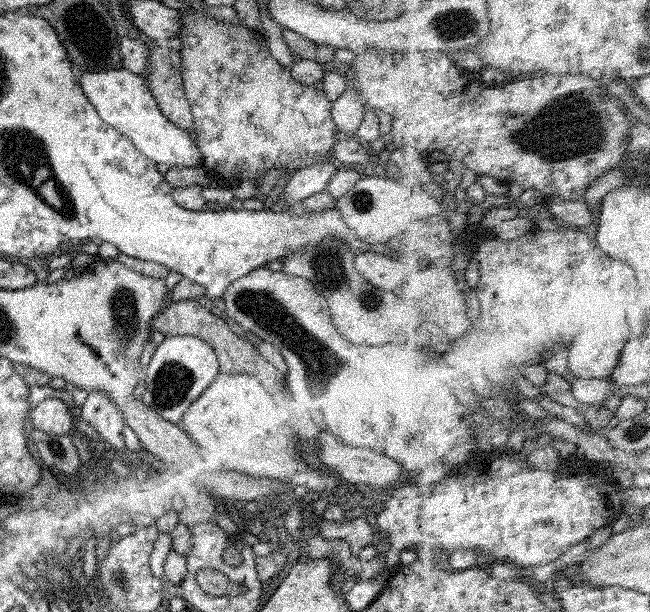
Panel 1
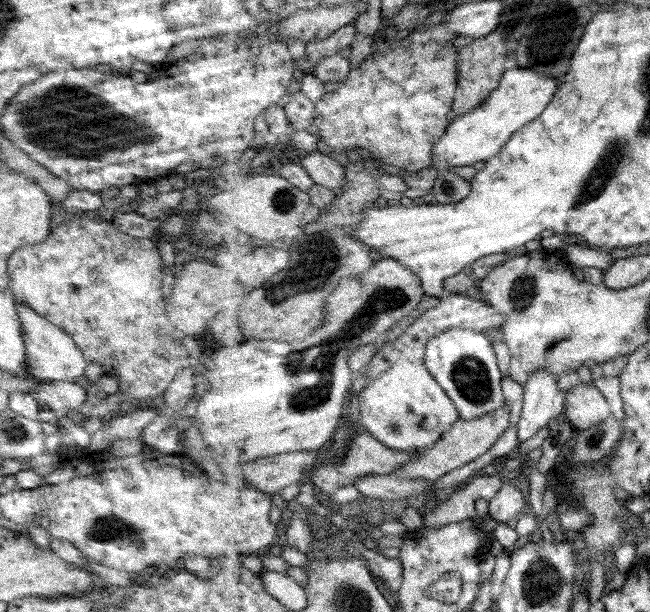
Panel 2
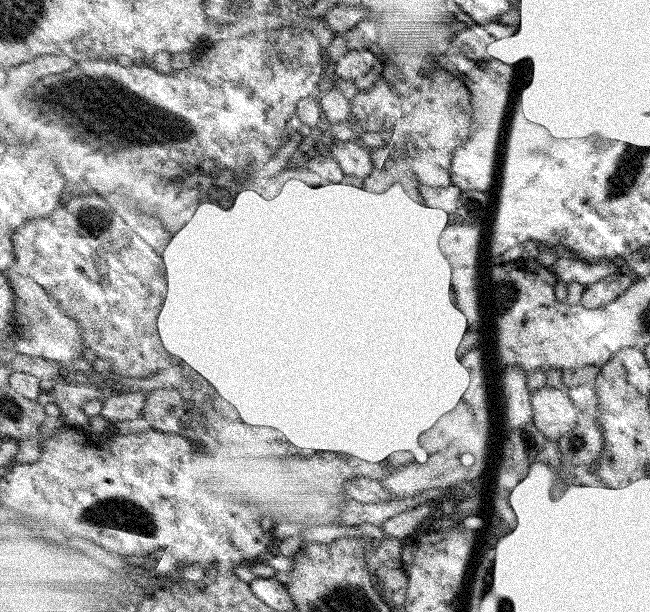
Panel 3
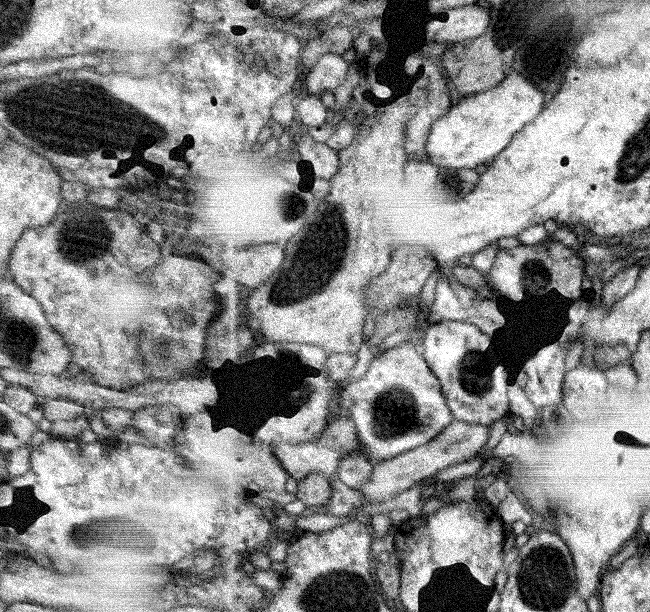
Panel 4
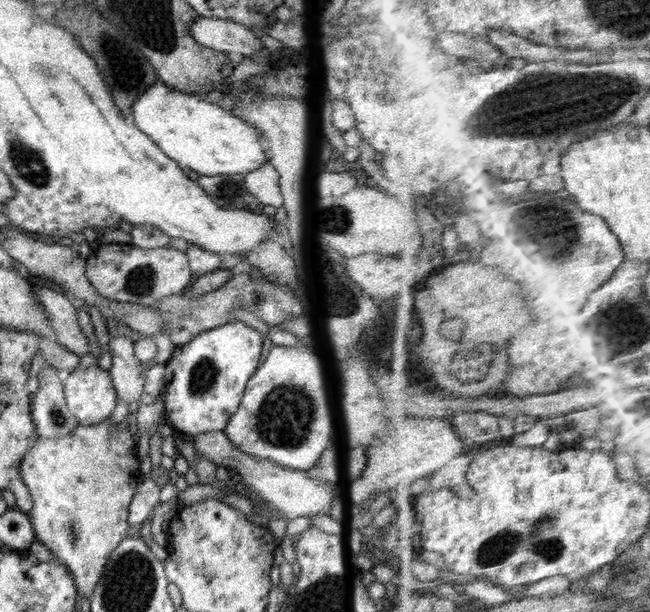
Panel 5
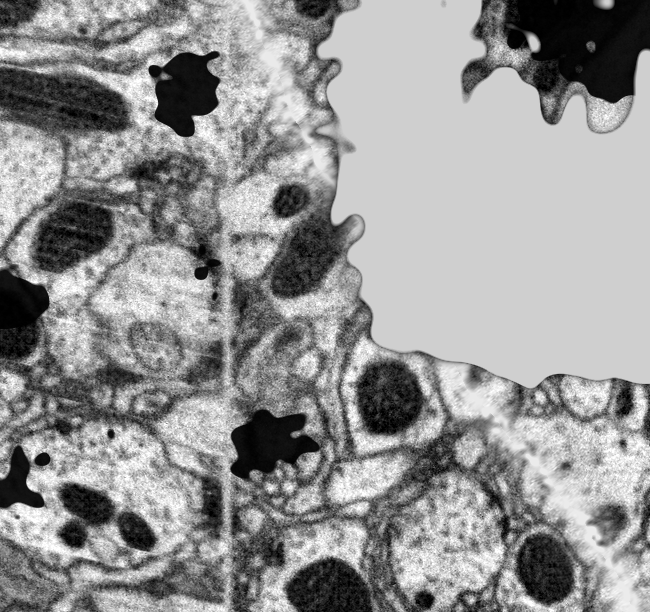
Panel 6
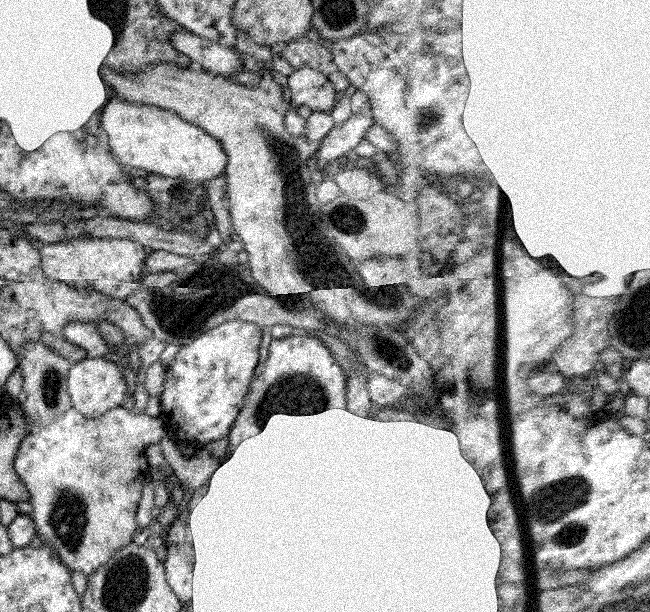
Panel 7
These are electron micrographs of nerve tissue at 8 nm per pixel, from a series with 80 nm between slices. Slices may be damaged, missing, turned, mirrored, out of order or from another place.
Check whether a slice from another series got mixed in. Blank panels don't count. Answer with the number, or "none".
none

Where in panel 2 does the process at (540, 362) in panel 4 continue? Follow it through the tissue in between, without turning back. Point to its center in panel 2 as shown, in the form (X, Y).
(542, 401)

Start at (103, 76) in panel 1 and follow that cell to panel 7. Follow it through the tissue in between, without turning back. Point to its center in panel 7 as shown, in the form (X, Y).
(146, 137)

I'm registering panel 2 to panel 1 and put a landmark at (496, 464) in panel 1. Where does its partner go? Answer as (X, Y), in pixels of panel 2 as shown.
(161, 467)

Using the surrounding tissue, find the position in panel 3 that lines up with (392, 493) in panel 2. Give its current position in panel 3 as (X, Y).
(396, 503)

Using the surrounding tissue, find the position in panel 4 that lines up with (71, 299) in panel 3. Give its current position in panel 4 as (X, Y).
(66, 316)

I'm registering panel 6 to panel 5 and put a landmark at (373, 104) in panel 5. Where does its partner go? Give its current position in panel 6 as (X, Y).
(254, 84)

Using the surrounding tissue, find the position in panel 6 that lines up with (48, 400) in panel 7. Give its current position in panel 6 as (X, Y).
(630, 397)

